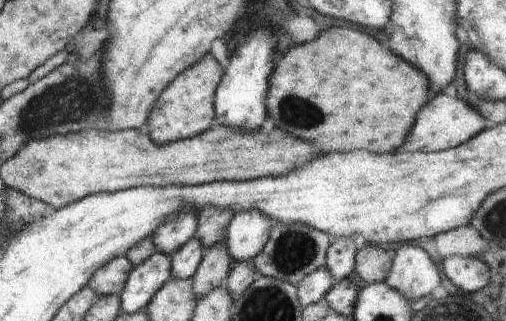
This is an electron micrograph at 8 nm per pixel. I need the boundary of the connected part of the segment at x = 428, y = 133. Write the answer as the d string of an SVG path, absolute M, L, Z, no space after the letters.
M439 93L439 95L427 99L427 103L419 109L413 129L411 129L411 133L407 133L407 139L401 145L401 149L405 149L405 153L413 153L413 151L435 153L451 149L469 141L484 128L485 117L477 110L475 111L473 107L469 107L463 99Z

